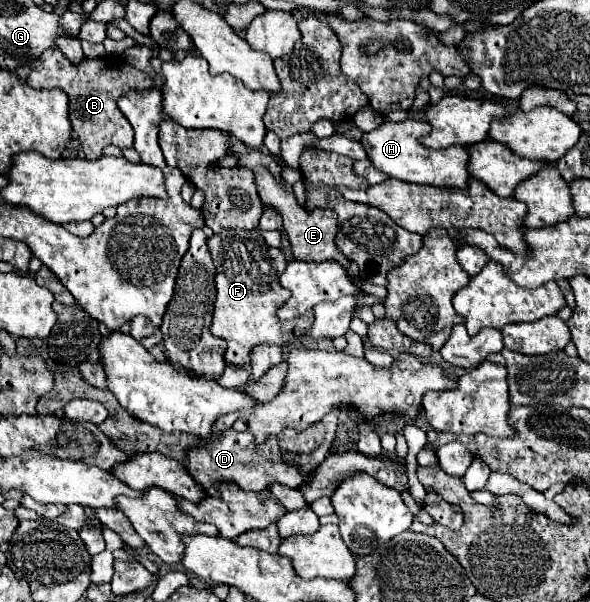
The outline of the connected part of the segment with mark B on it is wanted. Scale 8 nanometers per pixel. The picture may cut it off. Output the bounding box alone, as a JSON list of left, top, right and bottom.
[26,49,152,161]

